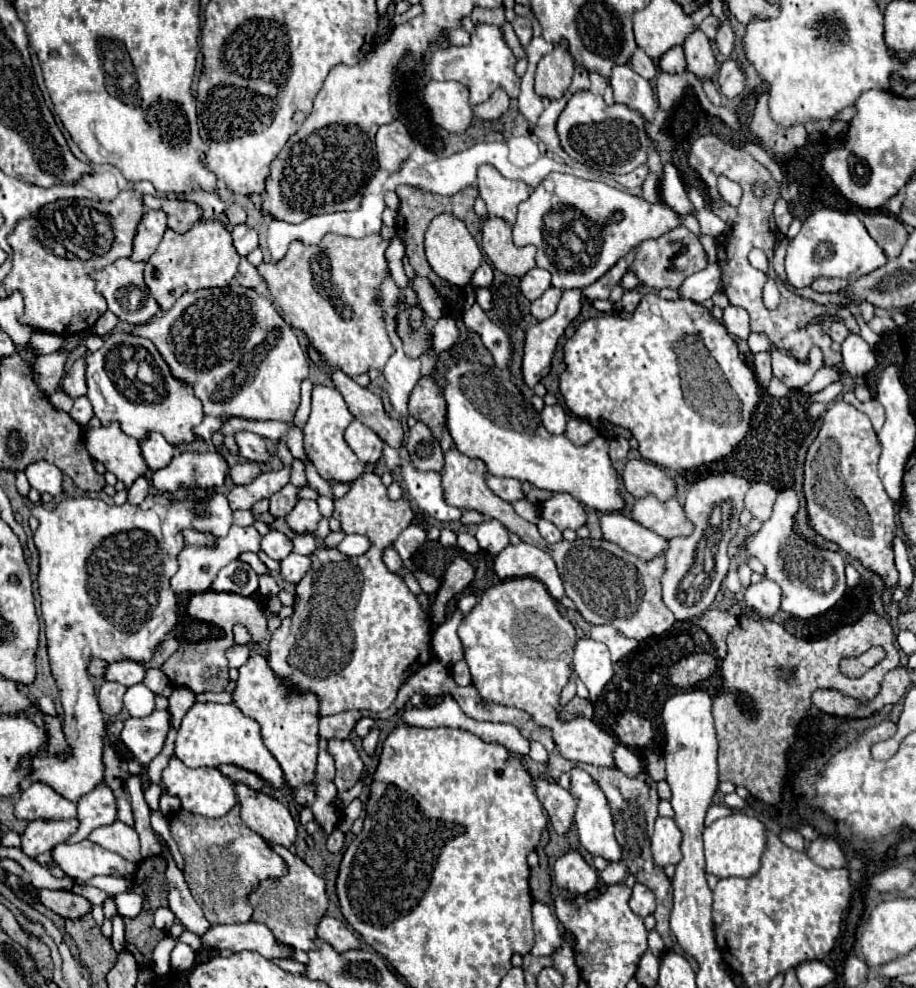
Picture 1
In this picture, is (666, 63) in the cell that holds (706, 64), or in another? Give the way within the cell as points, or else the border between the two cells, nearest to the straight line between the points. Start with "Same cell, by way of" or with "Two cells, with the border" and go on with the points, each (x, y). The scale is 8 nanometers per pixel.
Two cells, with the border (683, 45), (683, 50), (685, 51), (685, 58), (687, 61), (686, 71)

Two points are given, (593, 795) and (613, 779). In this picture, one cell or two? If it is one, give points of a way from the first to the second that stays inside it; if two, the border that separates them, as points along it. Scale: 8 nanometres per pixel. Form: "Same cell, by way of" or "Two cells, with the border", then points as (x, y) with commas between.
Two cells, with the border (570, 773), (576, 767), (586, 770), (605, 793), (611, 807), (615, 836), (619, 846), (621, 846), (622, 859)

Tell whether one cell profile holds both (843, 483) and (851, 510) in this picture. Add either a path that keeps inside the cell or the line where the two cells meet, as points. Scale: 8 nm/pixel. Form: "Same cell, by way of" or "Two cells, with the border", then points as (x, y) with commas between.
Same cell, by way of (844, 497)

